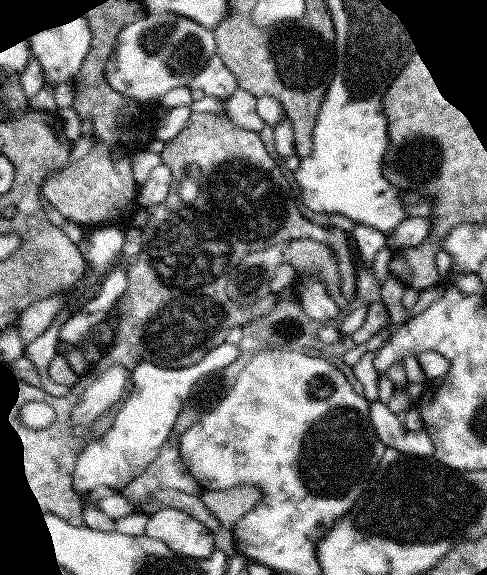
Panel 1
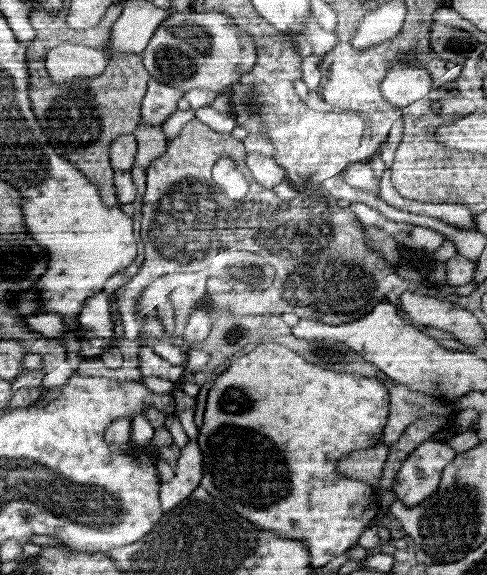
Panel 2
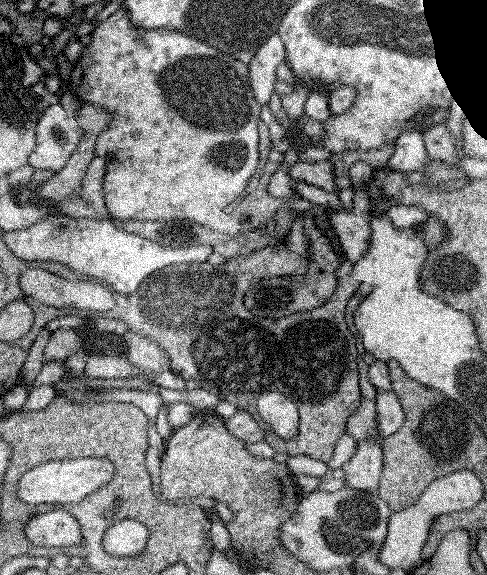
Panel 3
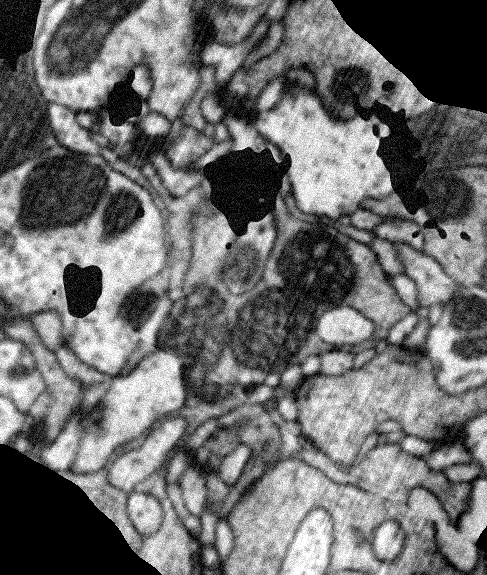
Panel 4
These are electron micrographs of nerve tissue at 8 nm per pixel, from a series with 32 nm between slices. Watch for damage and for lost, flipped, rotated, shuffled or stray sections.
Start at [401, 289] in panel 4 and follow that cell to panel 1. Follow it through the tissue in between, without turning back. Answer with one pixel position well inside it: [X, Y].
[212, 106]

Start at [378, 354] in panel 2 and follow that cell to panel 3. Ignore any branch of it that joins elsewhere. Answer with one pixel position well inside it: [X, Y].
[96, 248]

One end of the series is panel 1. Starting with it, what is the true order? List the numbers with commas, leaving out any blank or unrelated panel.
1, 2, 3, 4

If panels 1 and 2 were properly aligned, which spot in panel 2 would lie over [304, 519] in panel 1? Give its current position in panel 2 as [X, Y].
[306, 512]

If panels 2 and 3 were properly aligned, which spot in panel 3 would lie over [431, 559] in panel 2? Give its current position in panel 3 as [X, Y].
[6, 40]

